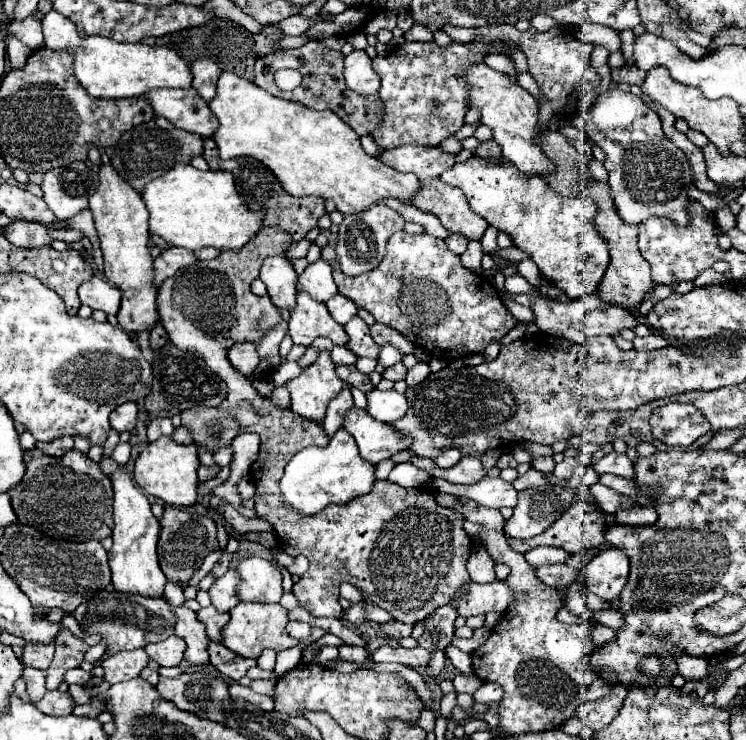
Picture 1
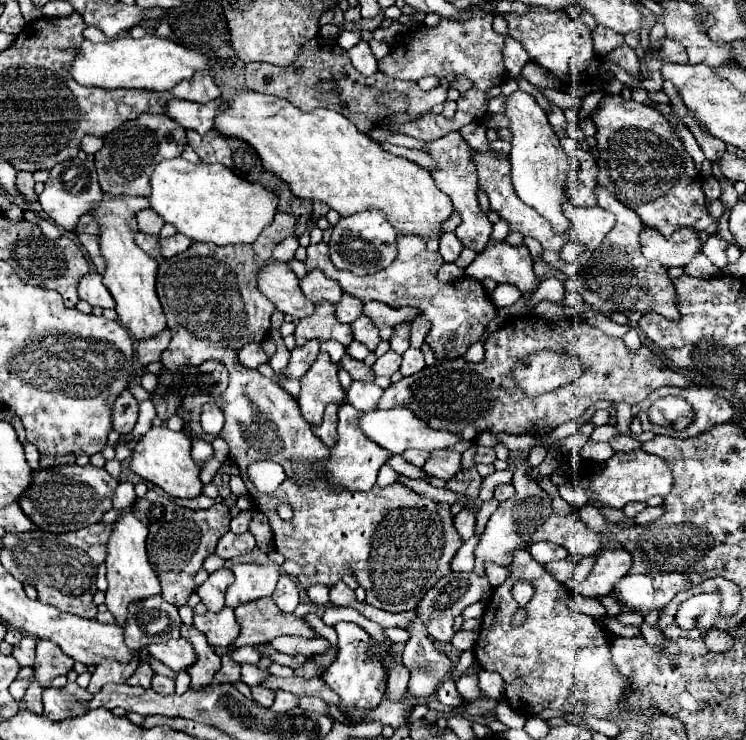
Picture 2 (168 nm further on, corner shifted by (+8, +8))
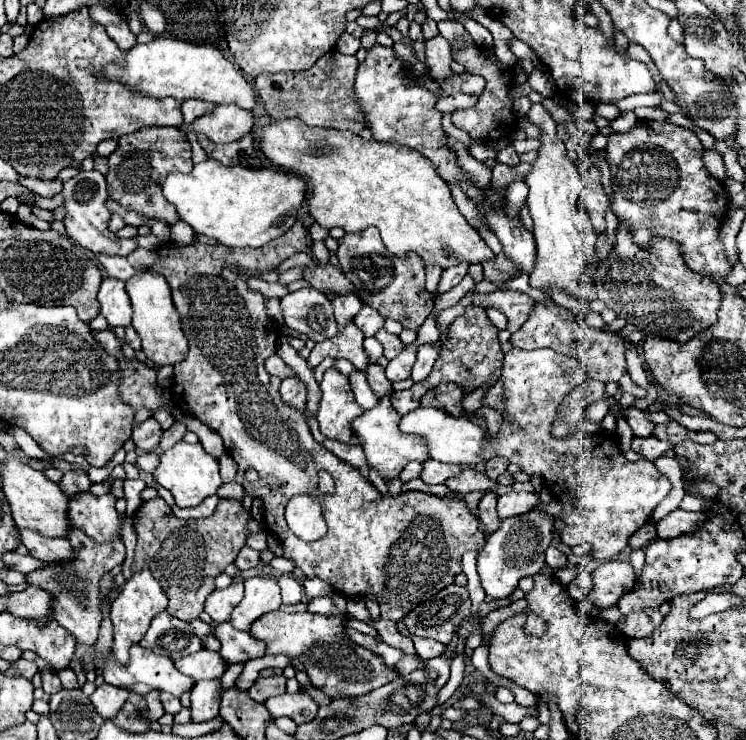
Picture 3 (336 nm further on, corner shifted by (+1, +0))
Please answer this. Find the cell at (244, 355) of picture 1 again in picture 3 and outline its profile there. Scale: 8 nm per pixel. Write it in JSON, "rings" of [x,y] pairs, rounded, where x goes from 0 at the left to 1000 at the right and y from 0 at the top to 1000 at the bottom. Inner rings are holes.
{"rings":[[[363,480],[363,482],[355,488],[355,499],[358,499],[361,507],[369,507],[369,509],[374,509],[374,512],[382,512],[382,509],[387,509],[387,507],[395,507],[395,504],[377,488],[374,480]]]}

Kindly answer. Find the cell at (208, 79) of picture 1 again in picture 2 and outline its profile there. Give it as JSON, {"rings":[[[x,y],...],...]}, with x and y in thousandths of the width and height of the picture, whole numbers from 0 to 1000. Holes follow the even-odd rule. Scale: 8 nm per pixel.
{"rings":[[[263,99],[257,112],[239,112],[231,120],[236,134],[249,134],[249,136],[260,136],[260,139],[279,139],[295,131],[295,118],[287,112],[284,104]]]}

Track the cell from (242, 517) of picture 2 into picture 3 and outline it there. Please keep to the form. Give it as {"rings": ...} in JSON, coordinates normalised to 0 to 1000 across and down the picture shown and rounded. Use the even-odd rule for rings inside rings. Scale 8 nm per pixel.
{"rings":[[[353,718],[350,720],[342,720],[342,723],[334,723],[331,726],[331,739],[345,742],[345,745],[353,745],[358,739],[358,723]]]}

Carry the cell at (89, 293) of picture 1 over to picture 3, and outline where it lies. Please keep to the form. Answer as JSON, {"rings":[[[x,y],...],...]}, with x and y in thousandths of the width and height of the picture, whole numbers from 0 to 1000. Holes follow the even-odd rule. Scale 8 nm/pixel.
{"rings":[[[138,377],[133,388],[133,412],[135,412],[135,426],[143,431],[149,442],[162,439],[170,442],[176,436],[176,409],[168,396],[168,385],[160,377]]]}

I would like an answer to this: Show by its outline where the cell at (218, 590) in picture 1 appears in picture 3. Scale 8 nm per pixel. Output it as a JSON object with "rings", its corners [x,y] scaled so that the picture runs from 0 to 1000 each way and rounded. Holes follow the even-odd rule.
{"rings":[[[320,780],[312,782],[312,788],[302,796],[288,796],[277,812],[275,812],[275,826],[280,828],[280,834],[288,842],[299,842],[307,839],[310,826],[320,818],[320,812],[326,809],[326,785]]]}

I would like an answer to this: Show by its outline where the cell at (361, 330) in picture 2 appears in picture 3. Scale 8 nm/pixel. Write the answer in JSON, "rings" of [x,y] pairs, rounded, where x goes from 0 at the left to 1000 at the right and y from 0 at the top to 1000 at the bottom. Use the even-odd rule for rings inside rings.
{"rings":[[[508,445],[508,447],[503,450],[503,458],[513,466],[513,480],[516,480],[519,485],[532,482],[532,480],[538,477],[538,472],[543,469],[543,466],[535,461],[535,455],[532,455],[532,453],[519,450],[516,445]]]}

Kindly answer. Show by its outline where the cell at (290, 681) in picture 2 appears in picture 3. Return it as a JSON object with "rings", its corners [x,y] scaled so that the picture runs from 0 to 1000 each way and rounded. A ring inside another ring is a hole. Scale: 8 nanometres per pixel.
{"rings":[[[369,912],[369,915],[347,915],[339,928],[334,931],[336,945],[353,950],[353,945],[369,942],[369,939],[379,939],[382,936],[382,923],[385,915],[382,912]]]}

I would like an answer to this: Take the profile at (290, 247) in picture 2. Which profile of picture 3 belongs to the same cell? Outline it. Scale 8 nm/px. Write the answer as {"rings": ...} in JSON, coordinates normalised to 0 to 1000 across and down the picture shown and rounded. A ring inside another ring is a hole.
{"rings":[[[342,374],[342,377],[334,380],[334,388],[347,393],[347,396],[353,396],[353,399],[358,399],[358,401],[374,401],[377,404],[379,399],[385,399],[385,388],[377,385],[374,380],[371,382],[358,382],[358,380]]]}

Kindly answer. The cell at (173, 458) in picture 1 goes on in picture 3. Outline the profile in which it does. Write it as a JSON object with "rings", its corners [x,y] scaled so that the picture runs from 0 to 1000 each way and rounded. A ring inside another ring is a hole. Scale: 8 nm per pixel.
{"rings":[[[235,599],[229,607],[218,609],[213,615],[213,628],[205,636],[208,650],[227,661],[235,672],[235,680],[240,685],[261,685],[267,682],[272,674],[277,674],[280,669],[288,669],[291,661],[296,658],[296,645],[294,645],[294,626],[288,618],[283,618],[280,612],[275,612],[275,607],[269,604],[269,599],[253,601],[253,599]]]}

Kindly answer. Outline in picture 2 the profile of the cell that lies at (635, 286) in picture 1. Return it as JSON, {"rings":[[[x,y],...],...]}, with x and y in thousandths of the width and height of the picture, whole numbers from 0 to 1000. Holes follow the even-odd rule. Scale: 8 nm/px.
{"rings":[[[799,253],[802,277],[826,293],[823,309],[810,320],[804,334],[777,364],[775,372],[759,380],[759,391],[775,396],[788,412],[802,420],[834,420],[834,423],[882,423],[898,434],[912,434],[912,420],[906,415],[906,391],[901,377],[895,377],[895,361],[869,353],[858,342],[858,315],[863,309],[861,296],[823,269],[810,253]]]}

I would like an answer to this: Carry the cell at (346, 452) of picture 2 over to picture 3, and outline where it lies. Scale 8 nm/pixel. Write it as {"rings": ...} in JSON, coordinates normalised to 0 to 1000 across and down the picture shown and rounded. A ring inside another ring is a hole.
{"rings":[[[523,532],[511,539],[511,545],[495,555],[489,555],[487,561],[481,561],[473,572],[471,572],[471,582],[473,588],[481,593],[481,601],[487,604],[489,620],[492,620],[492,631],[503,634],[516,650],[521,647],[532,647],[538,634],[548,626],[548,623],[570,623],[572,618],[572,604],[567,601],[564,591],[554,591],[554,588],[540,588],[532,580],[532,572],[538,566],[538,561],[524,550]]]}

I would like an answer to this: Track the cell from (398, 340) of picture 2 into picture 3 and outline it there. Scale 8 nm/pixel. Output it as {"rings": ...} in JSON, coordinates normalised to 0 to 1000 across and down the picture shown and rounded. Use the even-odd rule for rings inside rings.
{"rings":[[[492,307],[481,315],[462,315],[462,320],[454,323],[452,350],[460,369],[476,385],[479,399],[495,415],[508,420],[508,426],[524,428],[535,434],[543,445],[551,445],[556,450],[562,447],[572,426],[578,426],[580,399],[570,391],[567,353],[562,353],[559,345],[546,345],[546,350],[524,345],[513,331],[505,307]]]}

